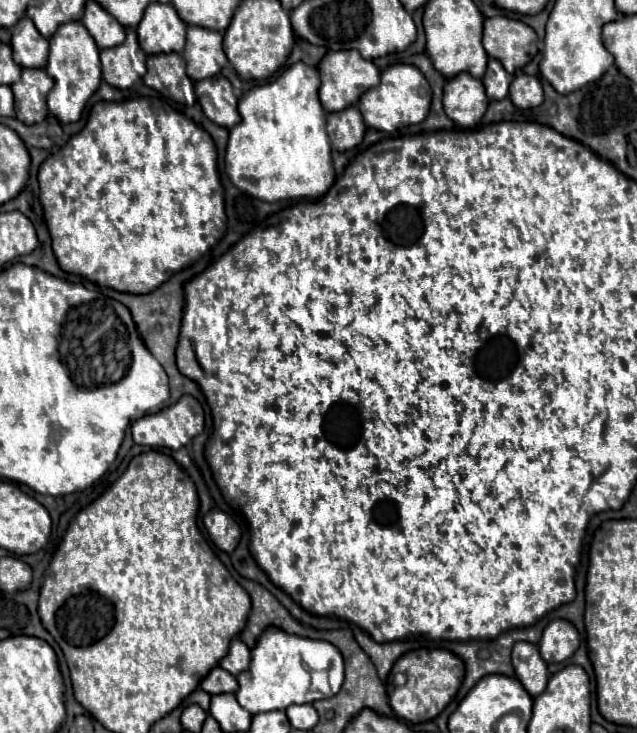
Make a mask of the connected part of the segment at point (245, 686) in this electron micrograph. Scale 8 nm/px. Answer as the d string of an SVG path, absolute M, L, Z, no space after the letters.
M268 629L264 637L260 637L260 645L252 649L252 665L248 673L240 673L238 679L238 703L250 713L264 713L264 711L284 711L286 707L294 703L312 703L316 699L322 699L322 693L316 693L310 689L310 677L308 669L330 669L332 677L332 695L340 691L340 685L344 681L344 661L328 641L312 641L304 637L292 637L288 633L276 633L276 629Z

